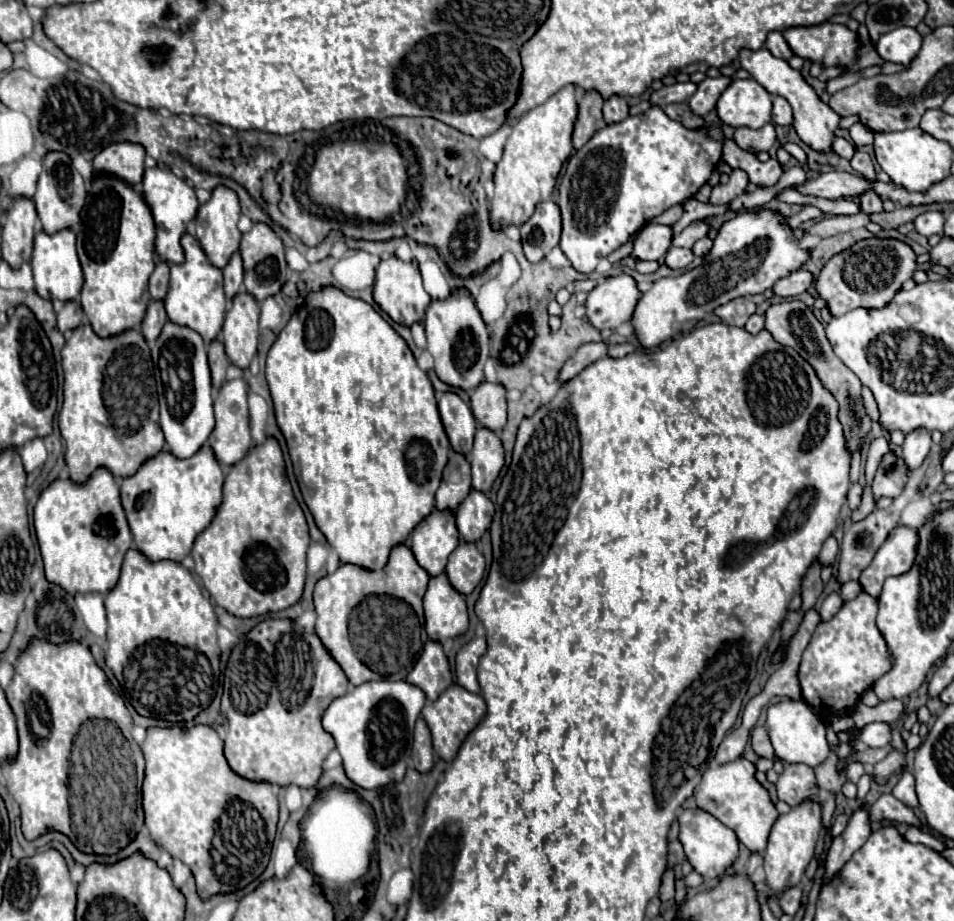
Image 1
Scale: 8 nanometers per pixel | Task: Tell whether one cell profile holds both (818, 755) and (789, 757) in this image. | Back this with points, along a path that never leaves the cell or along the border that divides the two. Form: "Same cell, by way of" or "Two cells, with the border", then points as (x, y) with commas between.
Same cell, by way of (810, 749)

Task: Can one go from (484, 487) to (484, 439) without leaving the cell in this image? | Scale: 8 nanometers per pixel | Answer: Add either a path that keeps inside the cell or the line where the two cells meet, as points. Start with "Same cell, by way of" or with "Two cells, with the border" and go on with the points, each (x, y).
Same cell, by way of (486, 485), (486, 459)

